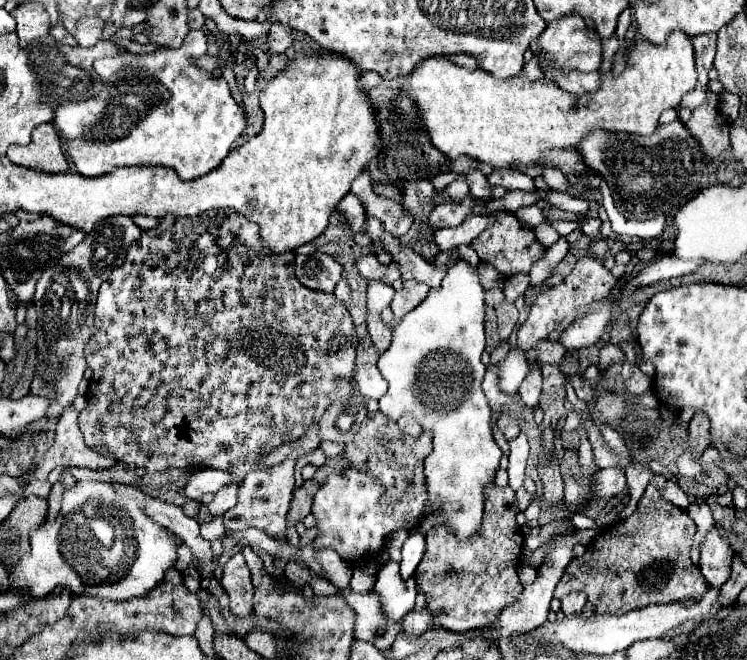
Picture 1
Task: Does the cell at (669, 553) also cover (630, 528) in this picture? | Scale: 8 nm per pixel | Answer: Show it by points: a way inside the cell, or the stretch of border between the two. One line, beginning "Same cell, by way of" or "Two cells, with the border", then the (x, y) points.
Same cell, by way of (670, 549), (663, 553)

